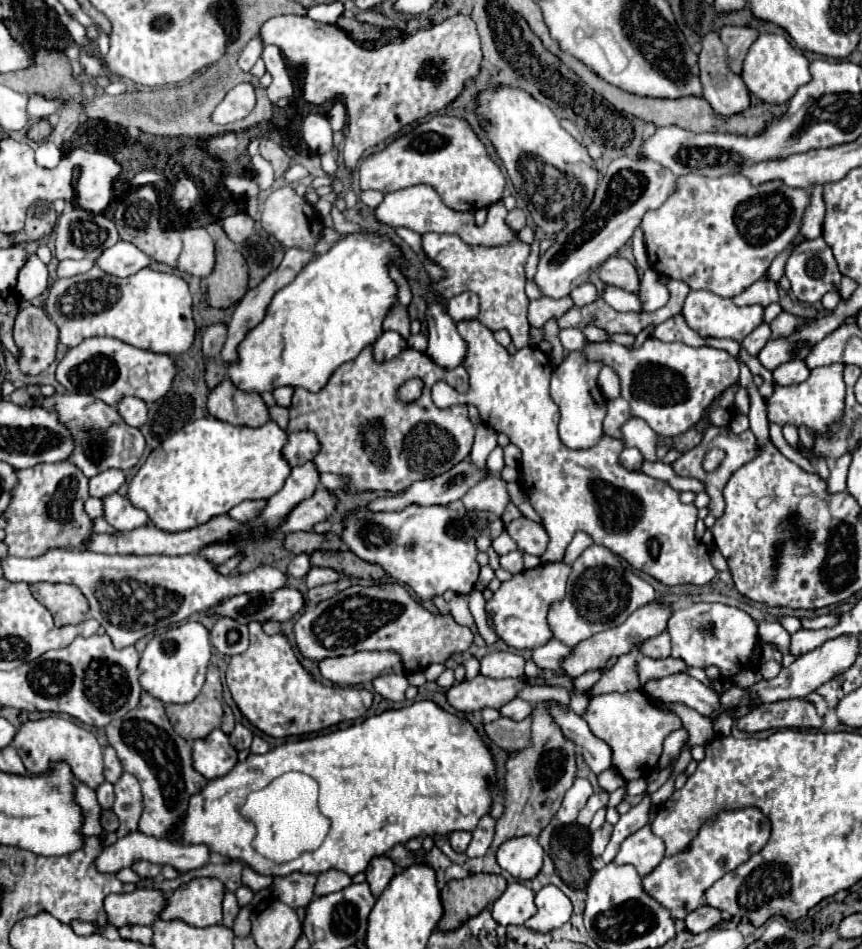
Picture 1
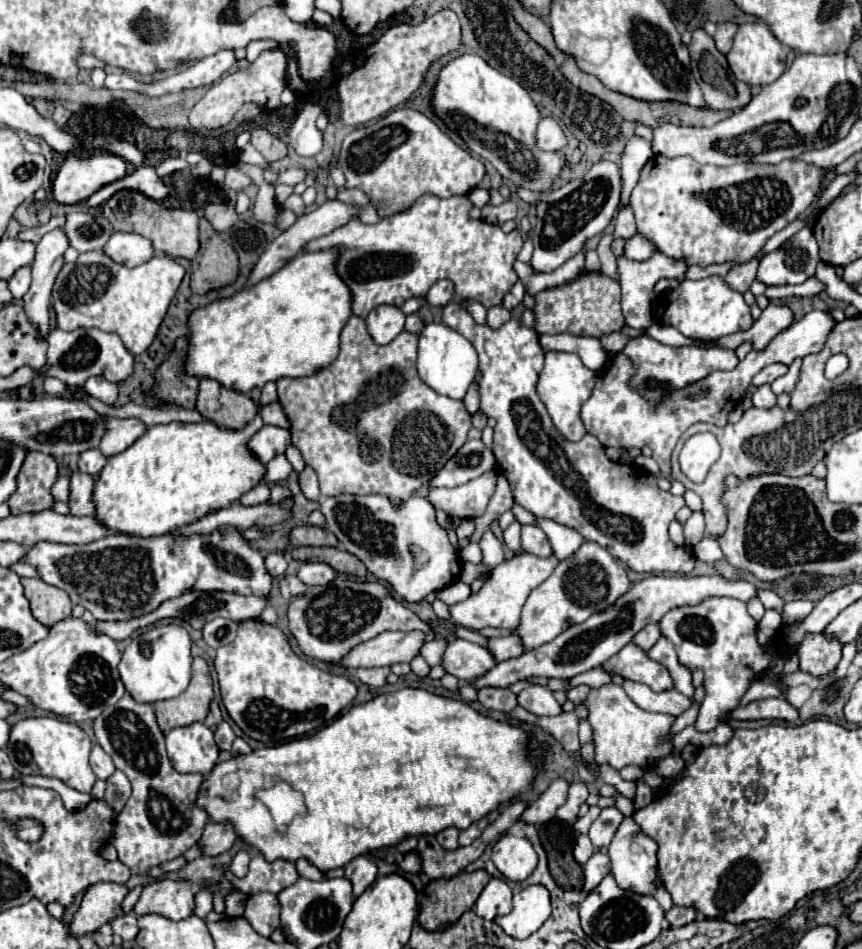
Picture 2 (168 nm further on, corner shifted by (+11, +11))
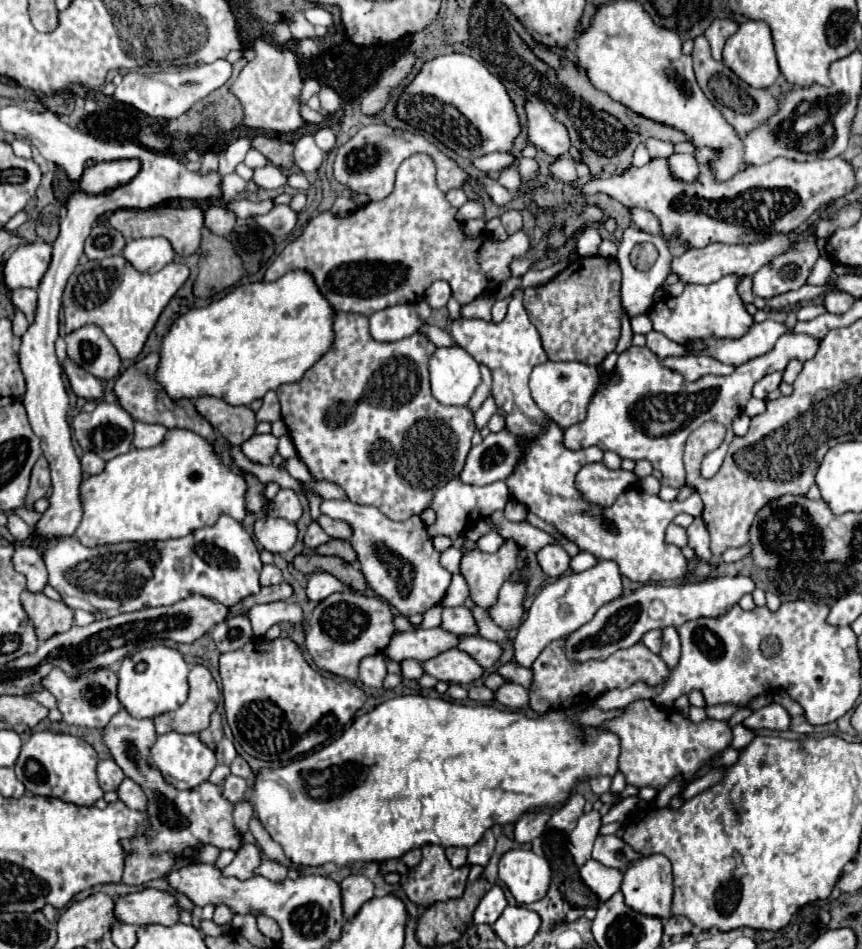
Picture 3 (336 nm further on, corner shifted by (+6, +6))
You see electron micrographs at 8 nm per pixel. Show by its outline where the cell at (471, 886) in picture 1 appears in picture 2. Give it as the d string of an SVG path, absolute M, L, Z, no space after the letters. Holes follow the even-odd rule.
M474 871L474 873L460 873L452 879L438 879L430 881L424 889L424 897L420 901L420 913L418 913L418 923L424 931L442 931L450 925L454 925L464 911L468 911L482 889L488 885L490 875L486 871Z

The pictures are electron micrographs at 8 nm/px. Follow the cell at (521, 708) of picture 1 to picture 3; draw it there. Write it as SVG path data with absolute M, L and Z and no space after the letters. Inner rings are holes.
M473 686L473 688L469 688L469 698L475 700L475 702L481 702L481 704L495 700L493 690L489 690L487 686Z

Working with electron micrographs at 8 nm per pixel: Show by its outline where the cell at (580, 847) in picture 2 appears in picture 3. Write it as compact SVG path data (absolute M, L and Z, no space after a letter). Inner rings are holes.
M587 860L581 866L581 878L583 882L599 896L601 902L609 900L621 886L621 872L617 872L615 868L605 868L603 864L597 864L597 860Z

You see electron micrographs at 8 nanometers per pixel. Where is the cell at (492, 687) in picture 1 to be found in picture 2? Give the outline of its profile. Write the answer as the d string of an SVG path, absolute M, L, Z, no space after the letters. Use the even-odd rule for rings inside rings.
M652 575L638 583L634 583L622 597L618 597L608 609L598 611L590 615L584 623L568 627L562 635L558 635L554 641L544 643L538 649L526 651L524 655L516 659L506 659L498 665L494 665L486 675L478 677L474 681L474 687L508 687L520 679L526 677L558 677L558 679L570 679L578 673L590 671L594 667L600 667L606 663L612 655L616 655L624 645L632 641L632 637L646 627L648 623L660 623L664 613L676 607L686 605L698 605L708 597L734 597L740 601L748 601L756 595L756 587L748 581L728 581L722 575L712 577L682 577L682 575Z

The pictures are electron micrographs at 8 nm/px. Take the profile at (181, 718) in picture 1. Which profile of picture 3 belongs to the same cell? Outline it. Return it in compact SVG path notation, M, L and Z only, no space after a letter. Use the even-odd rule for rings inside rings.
M197 664L189 674L189 698L173 712L171 730L181 734L195 734L209 726L209 716L217 708L219 688L211 672Z

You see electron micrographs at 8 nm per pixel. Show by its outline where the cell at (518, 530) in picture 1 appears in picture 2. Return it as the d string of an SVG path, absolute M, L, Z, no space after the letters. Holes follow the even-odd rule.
M524 525L522 527L522 549L526 553L538 555L538 557L550 557L552 555L552 547L548 543L548 537L536 525Z

